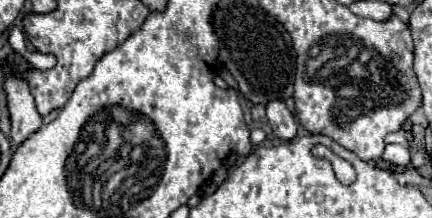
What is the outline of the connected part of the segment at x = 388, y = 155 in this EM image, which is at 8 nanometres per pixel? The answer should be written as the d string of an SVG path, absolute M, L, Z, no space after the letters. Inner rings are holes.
M388 144L382 158L390 164L396 164L396 166L408 166L410 164L410 150L408 150L408 146Z

